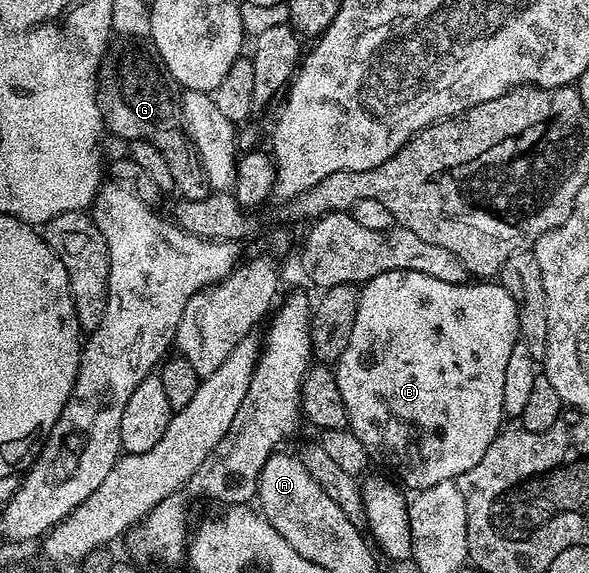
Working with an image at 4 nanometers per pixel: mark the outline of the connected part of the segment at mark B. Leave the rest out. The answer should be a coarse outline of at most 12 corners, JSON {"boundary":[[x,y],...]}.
{"boundary":[[363,282],[334,362],[347,428],[405,490],[505,420],[499,283]]}

